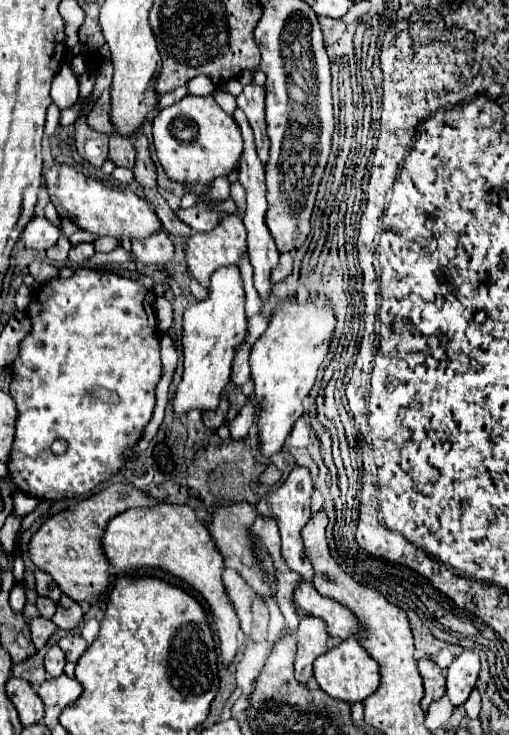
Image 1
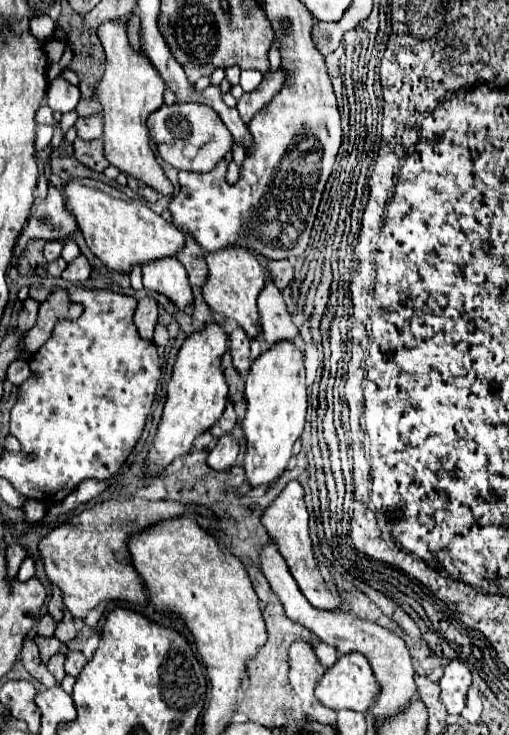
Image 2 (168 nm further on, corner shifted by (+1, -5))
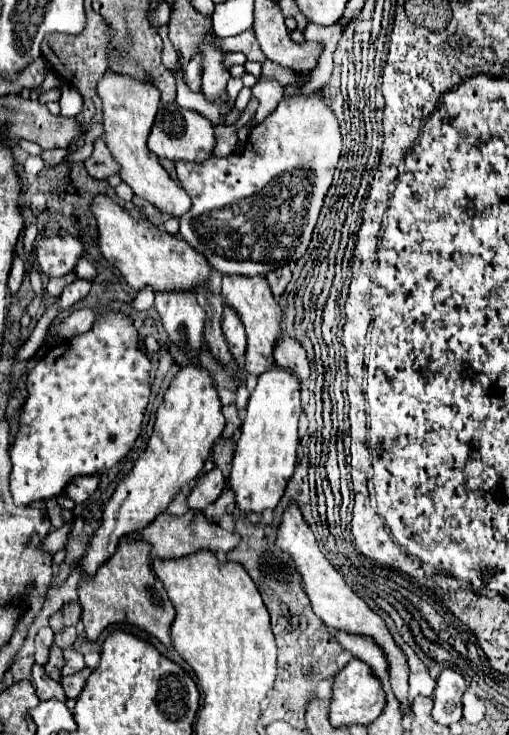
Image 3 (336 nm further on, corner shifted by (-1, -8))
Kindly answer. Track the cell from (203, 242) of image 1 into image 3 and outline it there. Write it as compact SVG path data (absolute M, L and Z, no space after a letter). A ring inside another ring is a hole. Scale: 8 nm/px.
M222 274L222 298L226 304L240 316L246 334L248 334L248 348L246 348L246 370L248 374L262 374L266 370L272 370L274 358L272 358L272 346L276 344L276 338L280 336L280 316L282 310L278 302L274 300L270 286L264 276L242 276L242 274Z

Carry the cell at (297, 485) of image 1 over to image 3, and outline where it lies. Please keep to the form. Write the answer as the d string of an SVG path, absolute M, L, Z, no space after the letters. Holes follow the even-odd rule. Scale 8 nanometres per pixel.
M290 502L288 508L284 510L282 514L282 522L278 526L278 534L276 534L276 546L288 554L292 560L294 560L294 566L296 566L296 572L300 574L302 578L302 586L304 586L304 592L310 600L310 606L314 610L314 614L328 626L328 628L334 628L334 630L344 630L344 632L350 632L350 634L364 634L364 636L372 636L386 652L388 656L388 664L390 664L390 684L392 684L392 692L396 694L396 698L402 702L402 710L406 712L410 706L408 706L408 666L406 666L406 656L404 652L394 644L384 620L374 614L368 604L356 596L352 592L350 586L346 586L344 578L332 568L332 564L324 558L324 554L320 552L318 548L318 542L308 526L308 522L304 520L300 508L296 502Z

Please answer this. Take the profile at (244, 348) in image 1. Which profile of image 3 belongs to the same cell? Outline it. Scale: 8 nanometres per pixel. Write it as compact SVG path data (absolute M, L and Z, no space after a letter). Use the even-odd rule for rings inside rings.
M228 306L224 308L224 316L222 316L222 330L228 342L228 348L232 352L232 356L236 360L240 360L246 352L246 332L244 326L240 322L240 318L236 318L234 310L228 310Z

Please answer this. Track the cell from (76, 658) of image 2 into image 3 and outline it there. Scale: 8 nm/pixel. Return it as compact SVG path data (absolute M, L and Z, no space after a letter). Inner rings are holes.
M84 668L84 670L76 672L76 674L70 674L70 676L62 678L62 688L64 688L64 692L66 692L68 698L78 698L78 694L82 692L82 688L84 688L90 672L92 672L90 668Z

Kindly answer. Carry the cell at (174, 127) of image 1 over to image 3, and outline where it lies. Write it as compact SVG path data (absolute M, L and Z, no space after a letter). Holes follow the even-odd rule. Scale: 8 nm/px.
M176 102L172 104L164 104L160 106L152 132L148 136L148 150L154 152L158 158L166 158L172 162L184 160L184 162L194 162L194 164L202 164L208 158L212 158L216 146L216 134L214 134L214 124L198 114L196 110L188 110L178 106Z

